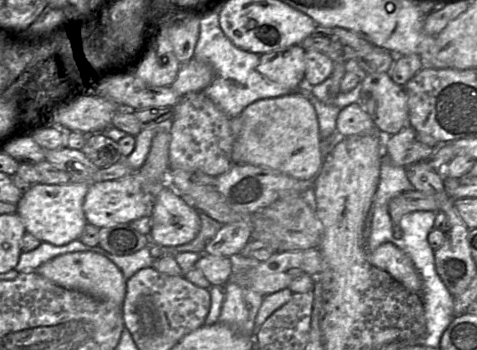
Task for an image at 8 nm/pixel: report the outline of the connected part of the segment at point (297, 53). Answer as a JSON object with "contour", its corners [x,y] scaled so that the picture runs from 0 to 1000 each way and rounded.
{"contour":[[[614,129],[595,143],[543,157],[541,203],[560,226],[606,254],[637,240],[642,203],[639,143]]]}

